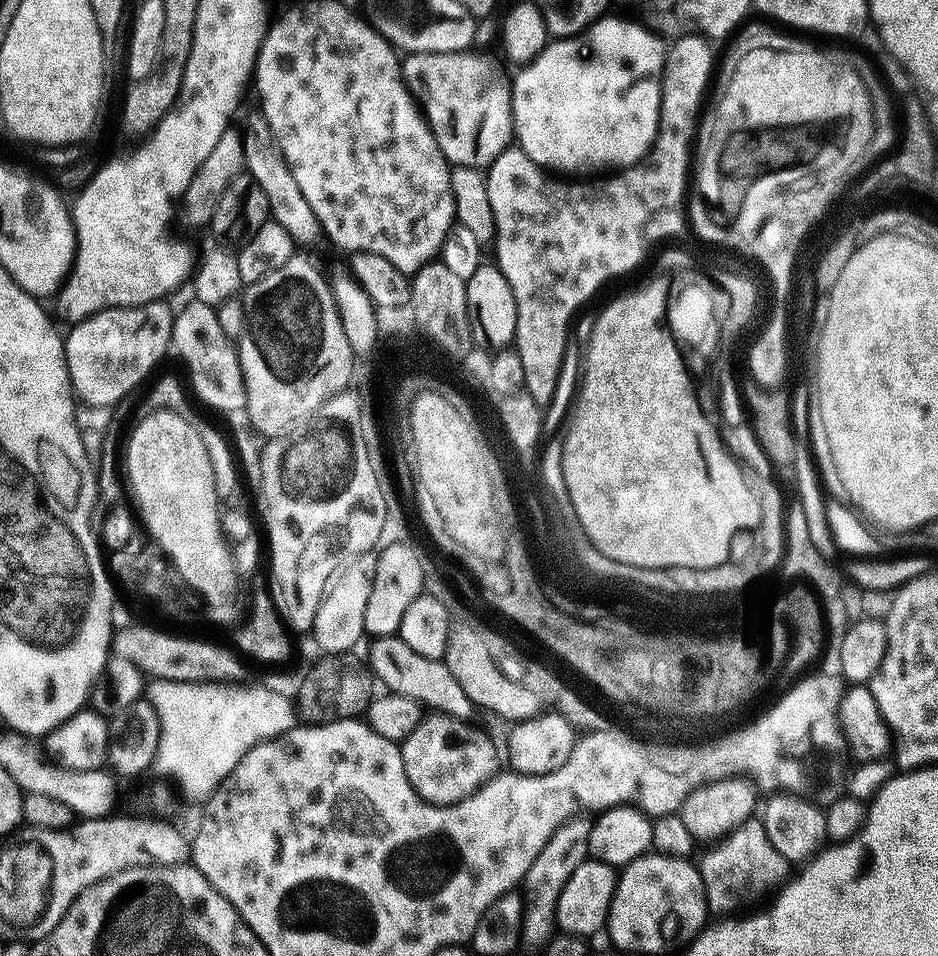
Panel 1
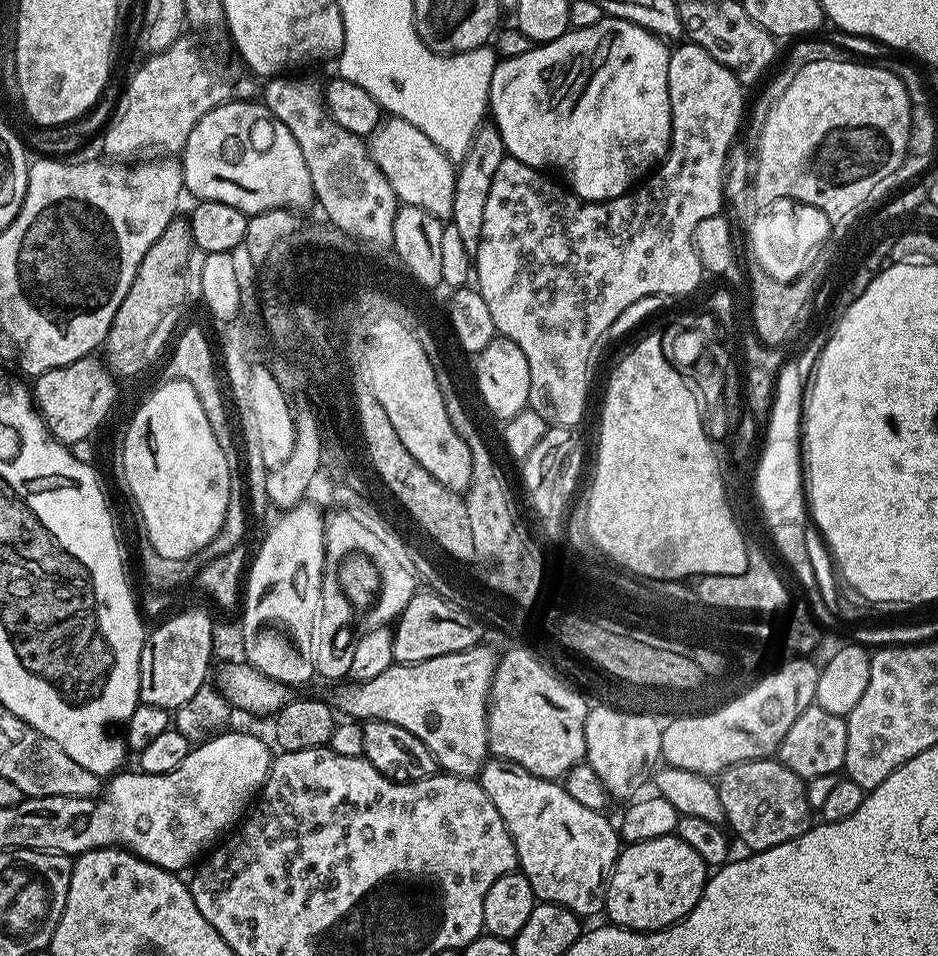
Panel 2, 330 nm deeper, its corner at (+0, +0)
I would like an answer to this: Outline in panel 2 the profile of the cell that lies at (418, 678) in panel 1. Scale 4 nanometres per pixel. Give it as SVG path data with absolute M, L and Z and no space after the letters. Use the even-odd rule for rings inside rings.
M485 760L478 779L482 790L486 790L486 798L490 798L498 814L502 814L502 822L508 828L516 847L519 871L530 882L537 901L562 904L581 918L601 915L604 912L604 893L608 878L622 851L621 837L614 824L607 820L607 815L590 810L590 806L582 806L582 802L574 802L563 783L543 780L509 760Z

